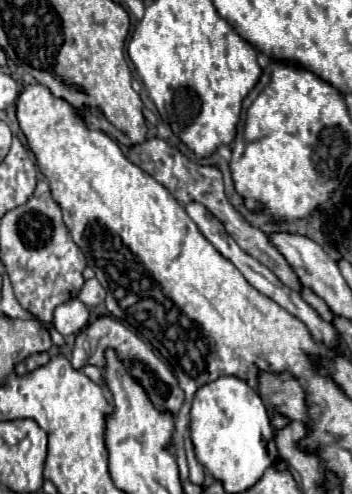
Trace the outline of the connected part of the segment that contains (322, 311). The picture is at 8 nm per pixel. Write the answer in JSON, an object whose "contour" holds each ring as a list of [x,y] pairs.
{"contour":[[[304,286],[301,288],[300,294],[302,298],[317,311],[322,319],[327,322],[332,322],[334,314],[321,298],[311,292],[309,288],[305,288]]]}

